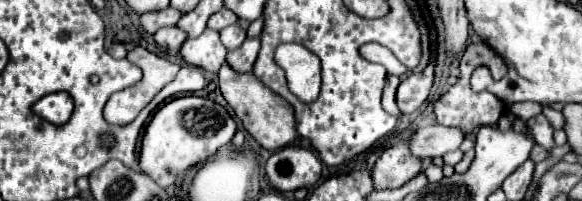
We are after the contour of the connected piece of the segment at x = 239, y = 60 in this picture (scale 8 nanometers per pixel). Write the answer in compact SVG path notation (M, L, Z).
M259 38L245 40L237 50L231 50L227 54L227 64L239 74L251 72L255 58L257 58L257 52L259 52Z

